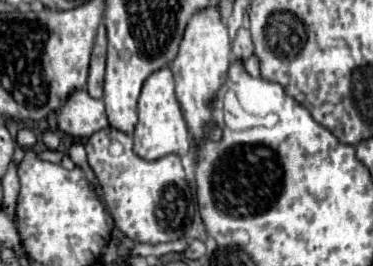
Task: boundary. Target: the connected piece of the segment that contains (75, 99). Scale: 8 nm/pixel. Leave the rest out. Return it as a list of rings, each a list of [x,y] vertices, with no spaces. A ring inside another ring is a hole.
[[[81,89],[73,91],[67,103],[61,107],[57,115],[57,125],[63,133],[71,137],[89,139],[93,133],[105,129],[109,123],[103,101],[89,97],[89,93]]]

